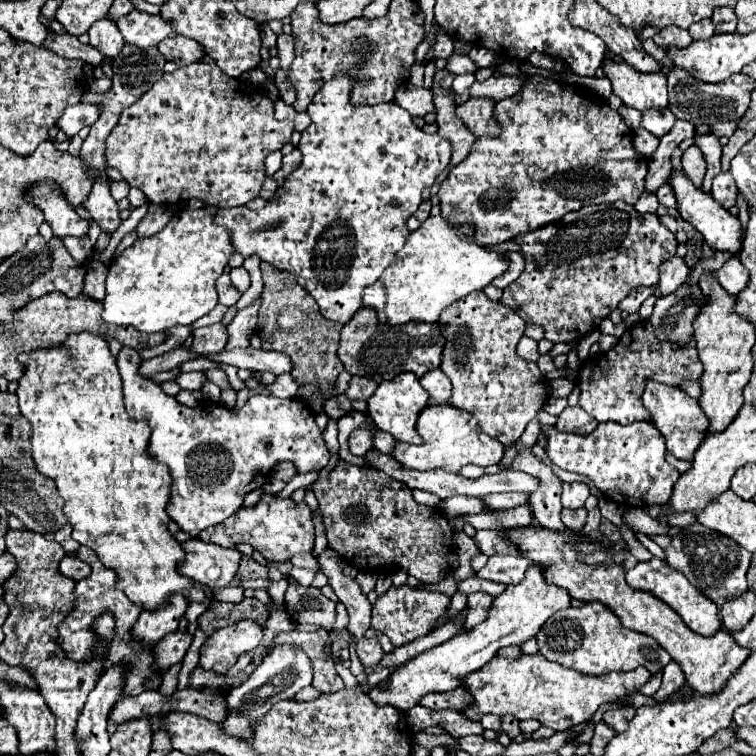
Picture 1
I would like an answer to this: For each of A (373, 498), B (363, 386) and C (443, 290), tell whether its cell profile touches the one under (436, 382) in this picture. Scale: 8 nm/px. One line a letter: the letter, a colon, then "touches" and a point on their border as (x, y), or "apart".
A: apart
B: apart
C: apart

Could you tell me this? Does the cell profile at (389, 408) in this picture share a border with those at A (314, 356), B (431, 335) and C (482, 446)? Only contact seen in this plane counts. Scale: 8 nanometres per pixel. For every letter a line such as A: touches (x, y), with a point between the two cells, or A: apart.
A: apart
B: touches (398, 374)
C: touches (416, 431)

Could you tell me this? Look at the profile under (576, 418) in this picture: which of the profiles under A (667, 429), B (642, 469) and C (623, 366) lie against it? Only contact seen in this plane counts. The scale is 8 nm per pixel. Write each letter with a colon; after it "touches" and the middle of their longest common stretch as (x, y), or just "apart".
A: apart
B: touches (576, 432)
C: touches (588, 413)

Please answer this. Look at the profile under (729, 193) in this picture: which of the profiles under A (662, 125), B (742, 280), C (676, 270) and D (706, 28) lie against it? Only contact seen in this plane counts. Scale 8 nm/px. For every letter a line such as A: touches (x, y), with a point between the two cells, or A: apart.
A: apart
B: apart
C: apart
D: apart

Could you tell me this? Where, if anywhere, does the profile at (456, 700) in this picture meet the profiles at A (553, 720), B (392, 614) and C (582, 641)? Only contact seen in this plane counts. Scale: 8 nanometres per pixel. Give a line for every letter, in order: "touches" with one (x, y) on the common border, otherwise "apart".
A: touches (470, 695)
B: apart
C: apart

